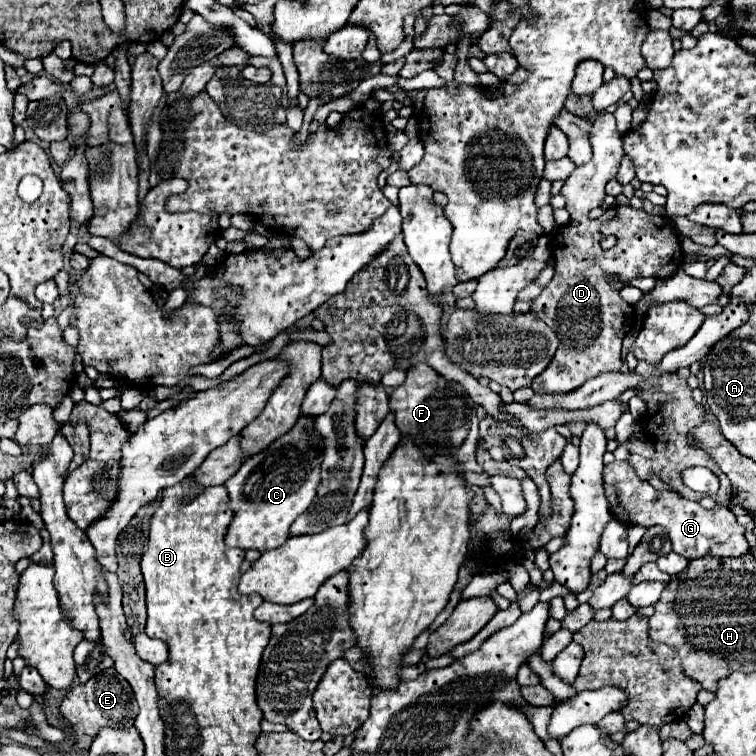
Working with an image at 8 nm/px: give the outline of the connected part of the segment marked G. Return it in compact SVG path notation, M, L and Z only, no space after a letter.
M628 460L606 464L603 481L609 509L616 520L628 522L630 526L640 524L644 528L650 528L654 524L664 526L668 530L672 550L676 554L686 556L688 560L694 560L706 554L720 556L720 558L726 558L726 556L736 558L750 552L750 546L744 540L744 526L740 526L732 510L724 506L704 508L698 502L680 498L676 492L656 490L646 480L640 480L640 476L636 474L636 470Z

